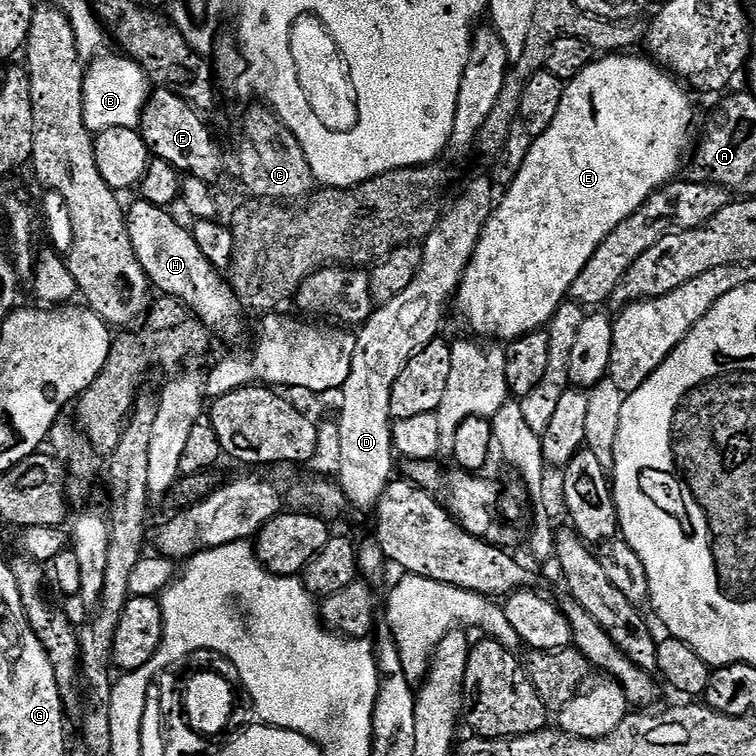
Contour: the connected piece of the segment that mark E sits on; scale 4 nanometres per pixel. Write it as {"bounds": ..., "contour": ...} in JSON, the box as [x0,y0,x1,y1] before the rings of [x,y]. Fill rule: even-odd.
{"bounds":[454,54,692,342],"contour":[[[636,54],[601,55],[593,59],[586,70],[582,70],[582,74],[565,83],[562,102],[558,105],[558,114],[554,114],[554,122],[550,122],[550,130],[533,139],[530,154],[526,154],[526,162],[522,162],[522,170],[518,170],[518,178],[514,178],[512,185],[501,195],[504,197],[501,200],[499,197],[498,203],[493,207],[492,217],[482,230],[472,261],[468,263],[468,269],[460,279],[460,286],[454,297],[455,307],[456,304],[460,307],[465,322],[477,332],[473,332],[477,337],[491,338],[496,342],[511,342],[528,332],[541,331],[556,313],[558,306],[565,303],[566,297],[571,293],[574,278],[582,274],[594,250],[598,250],[604,239],[615,228],[622,226],[622,222],[626,222],[626,218],[638,211],[656,191],[665,188],[681,175],[680,163],[683,160],[685,163],[686,153],[689,151],[688,135],[692,132],[692,100],[688,97],[689,89],[673,73],[661,68],[647,55],[632,55]]]}

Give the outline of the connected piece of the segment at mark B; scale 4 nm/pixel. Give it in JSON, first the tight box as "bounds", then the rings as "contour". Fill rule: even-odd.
{"bounds":[84,54,150,134],"contour":[[[122,54],[117,55],[117,60],[104,55],[97,55],[84,73],[84,121],[88,131],[95,134],[115,128],[139,129],[150,95],[148,75],[142,66]]]}

